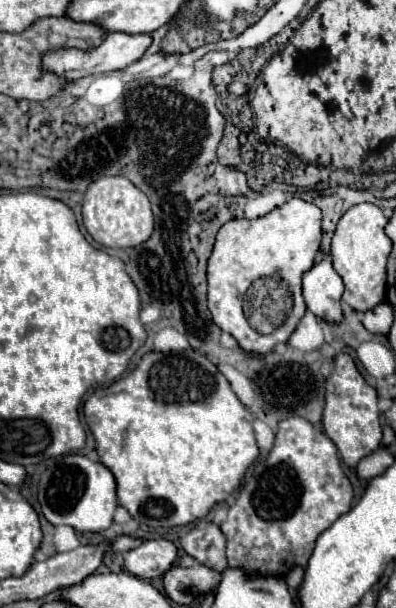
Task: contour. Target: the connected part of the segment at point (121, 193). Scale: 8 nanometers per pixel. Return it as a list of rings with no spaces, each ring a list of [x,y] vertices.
[[[98,177],[96,181],[92,181],[84,193],[82,219],[92,239],[112,249],[142,245],[144,241],[148,241],[154,229],[148,197],[138,187],[134,187],[126,177]]]

